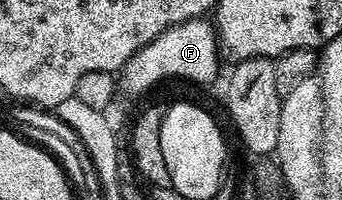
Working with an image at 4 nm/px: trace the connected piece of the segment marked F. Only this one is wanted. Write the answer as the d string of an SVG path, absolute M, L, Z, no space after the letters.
M206 17L193 18L176 26L170 26L157 40L145 44L128 60L121 77L131 94L143 94L150 86L166 78L184 78L187 82L211 82L221 63L221 51L217 30Z

